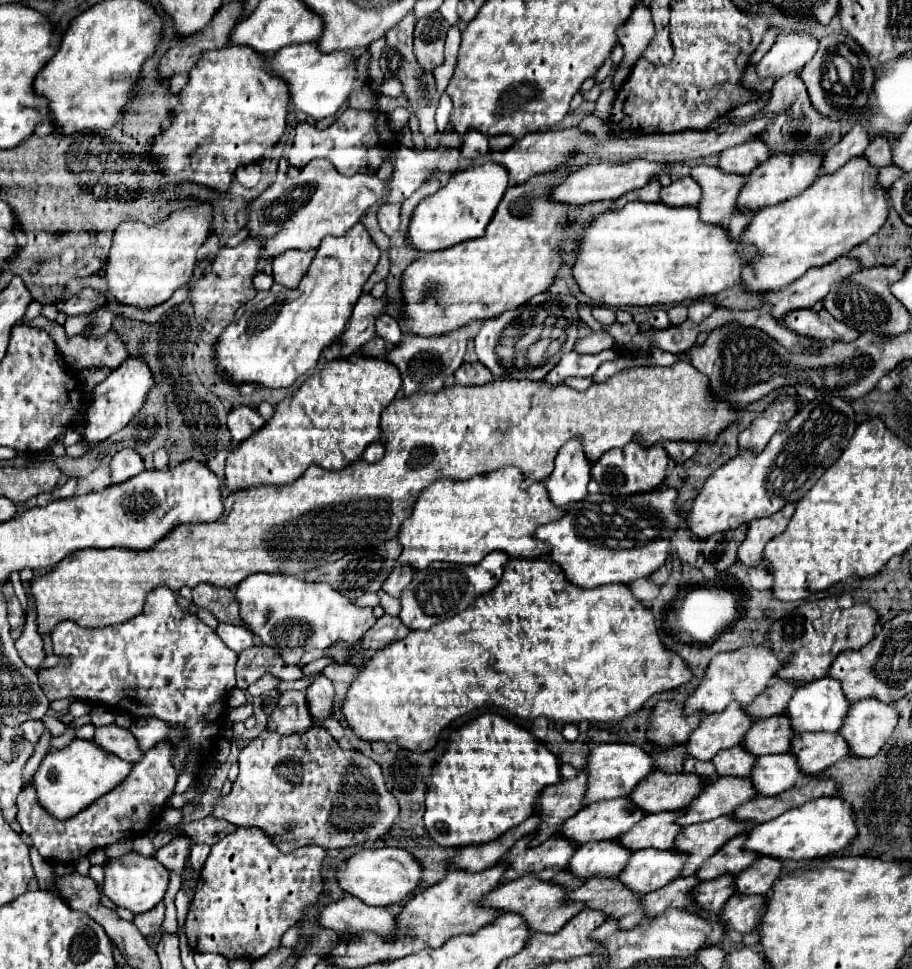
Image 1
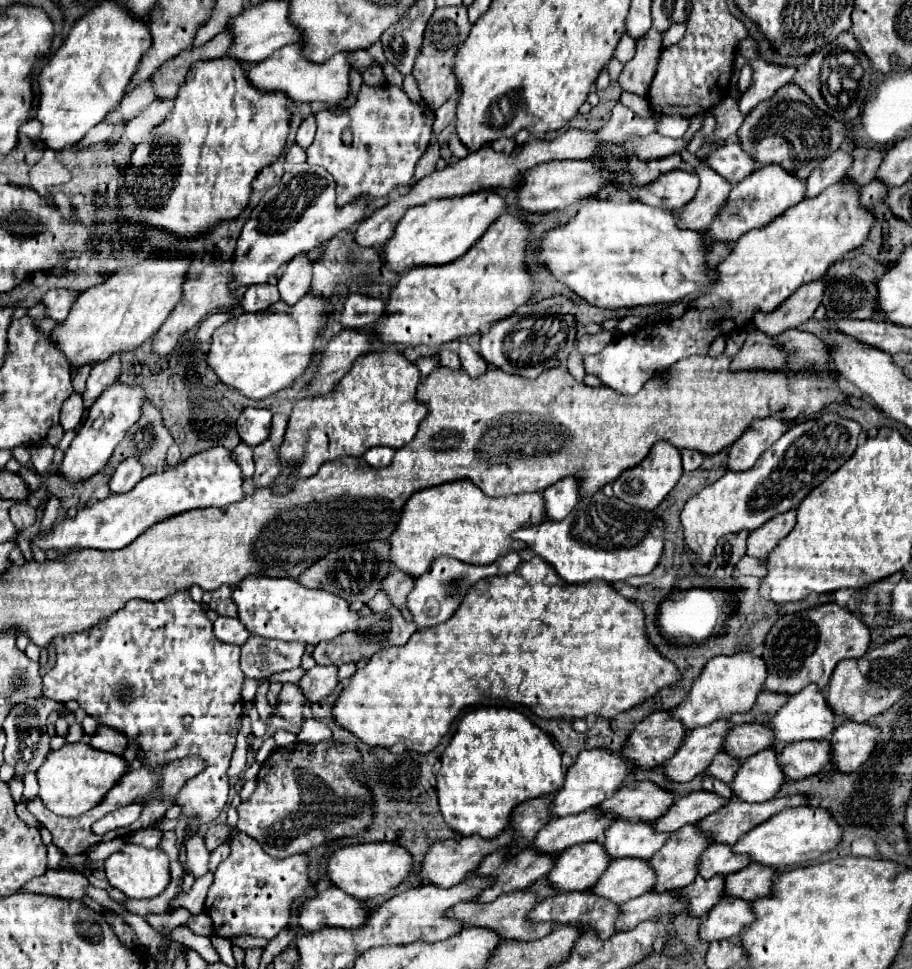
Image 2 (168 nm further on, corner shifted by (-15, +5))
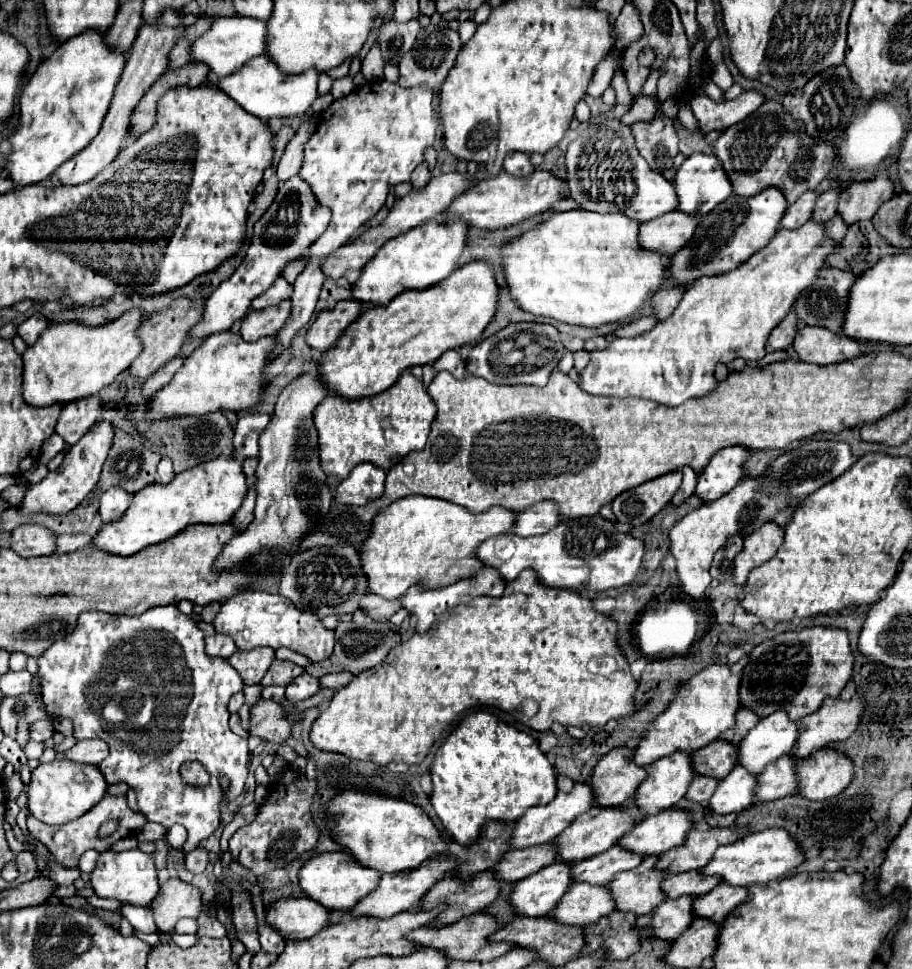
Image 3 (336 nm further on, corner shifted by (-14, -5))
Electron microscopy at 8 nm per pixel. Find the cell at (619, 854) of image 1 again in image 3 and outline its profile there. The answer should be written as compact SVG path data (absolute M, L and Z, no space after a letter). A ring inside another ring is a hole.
M555 862L519 880L511 892L511 904L523 916L547 916L571 888L571 862Z

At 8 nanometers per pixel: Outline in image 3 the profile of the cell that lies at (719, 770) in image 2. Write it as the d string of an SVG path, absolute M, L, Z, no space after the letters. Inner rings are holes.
M695 776L695 782L691 782L691 790L687 792L685 798L699 802L699 804L703 804L703 802L707 804L711 800L711 796L715 794L717 784L719 784L719 780L711 778L711 776Z

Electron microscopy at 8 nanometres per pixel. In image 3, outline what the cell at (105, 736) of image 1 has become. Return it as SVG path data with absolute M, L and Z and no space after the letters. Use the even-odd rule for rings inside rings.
M79 740L71 750L65 752L69 760L83 764L101 764L109 756L109 746L105 740Z

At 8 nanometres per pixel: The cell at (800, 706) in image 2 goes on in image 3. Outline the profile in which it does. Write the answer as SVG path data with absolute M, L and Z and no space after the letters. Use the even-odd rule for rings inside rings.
M785 710L759 720L759 724L739 742L739 764L761 774L779 756L789 754L799 738L799 724Z

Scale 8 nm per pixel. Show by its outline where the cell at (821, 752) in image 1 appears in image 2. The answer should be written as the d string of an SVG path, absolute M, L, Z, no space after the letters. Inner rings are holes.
M802 740L792 742L778 752L778 764L786 780L802 780L818 774L826 764L830 764L830 742L826 740Z

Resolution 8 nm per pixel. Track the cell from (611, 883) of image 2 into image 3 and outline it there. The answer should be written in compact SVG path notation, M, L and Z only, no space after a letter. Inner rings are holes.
M579 882L561 898L551 916L563 924L591 926L615 910L615 896L607 886Z

